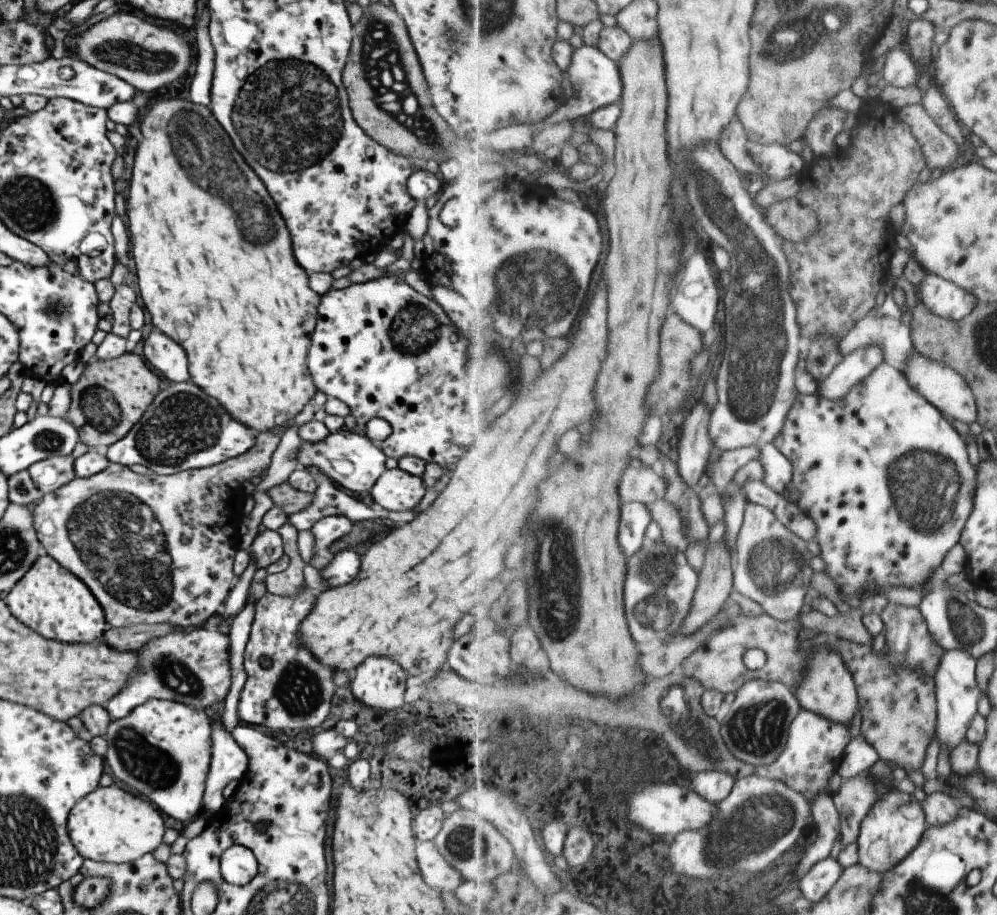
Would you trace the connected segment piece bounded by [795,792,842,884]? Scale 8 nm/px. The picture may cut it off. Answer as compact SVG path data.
M821 792L812 800L812 823L818 829L817 840L806 849L795 876L797 882L806 875L815 864L831 856L831 850L842 834L840 814L830 792Z

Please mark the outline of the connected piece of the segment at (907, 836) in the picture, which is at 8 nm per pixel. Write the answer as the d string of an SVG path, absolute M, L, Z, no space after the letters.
M899 787L889 790L863 819L857 842L860 864L869 870L886 874L917 848L927 829L926 814L921 802Z

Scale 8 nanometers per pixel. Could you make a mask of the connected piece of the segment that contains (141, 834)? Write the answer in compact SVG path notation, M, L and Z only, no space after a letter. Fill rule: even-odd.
M113 784L98 786L77 801L68 812L66 829L82 859L104 863L128 863L153 852L165 830L158 810L150 802Z

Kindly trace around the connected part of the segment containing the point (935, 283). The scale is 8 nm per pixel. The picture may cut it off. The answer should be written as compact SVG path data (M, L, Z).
M927 273L918 287L925 306L944 319L960 321L968 317L979 302L976 295L964 287L935 273Z

